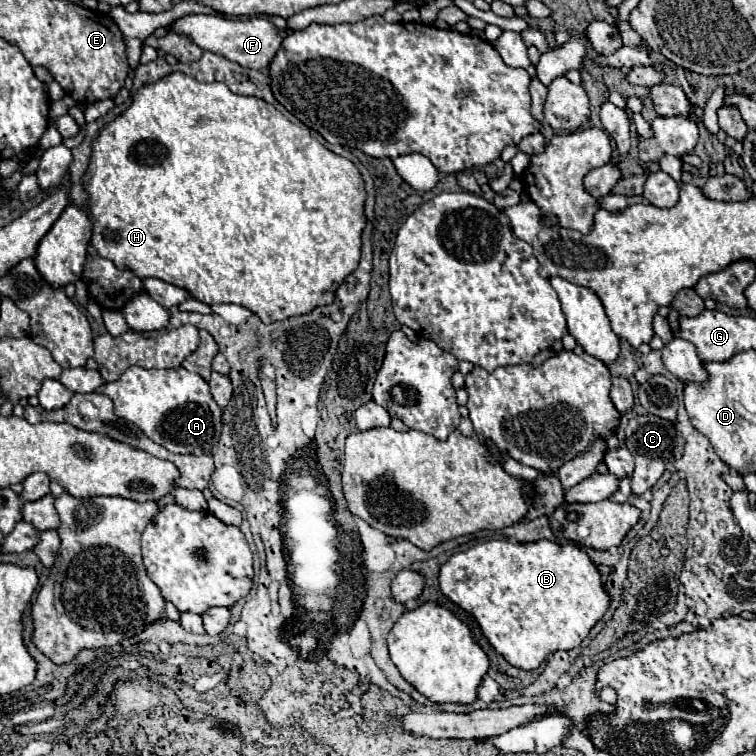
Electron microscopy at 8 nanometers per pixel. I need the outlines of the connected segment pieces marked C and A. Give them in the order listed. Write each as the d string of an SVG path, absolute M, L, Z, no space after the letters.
M651 414L631 418L625 428L625 436L627 436L627 450L635 458L631 490L633 490L633 494L645 494L663 476L667 466L673 464L675 460L679 460L679 456L683 456L685 440L683 440L683 436L679 436L679 430L675 428L673 422L663 420L659 416L651 416Z
M127 368L117 382L101 388L115 404L115 414L139 426L153 442L175 454L207 454L219 440L221 408L215 404L209 384L195 372Z

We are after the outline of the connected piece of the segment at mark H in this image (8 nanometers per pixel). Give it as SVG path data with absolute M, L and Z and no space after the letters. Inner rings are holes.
M173 72L165 78L161 78L159 82L155 84L149 84L149 86L143 86L135 96L133 96L133 104L119 116L115 118L99 136L97 142L93 142L93 158L91 158L91 164L89 164L89 170L85 172L83 176L83 182L85 182L85 190L89 192L91 196L91 220L93 220L93 238L91 238L91 244L97 248L99 256L111 260L117 268L127 268L131 272L135 272L135 276L139 278L159 278L163 282L169 282L173 286L179 286L179 288L185 288L195 300L199 302L205 302L205 304L239 304L239 306L245 306L249 308L253 314L257 314L265 324L271 324L271 322L277 322L277 320L285 320L285 318L291 318L291 316L299 316L299 314L307 314L319 306L327 306L331 304L331 300L335 300L335 290L339 288L339 284L343 284L343 280L357 268L359 264L359 256L361 256L361 234L363 234L363 228L367 224L367 218L365 218L365 210L363 210L363 204L365 204L365 198L367 198L367 192L365 192L365 182L363 182L363 176L359 172L359 168L331 152L329 148L325 148L317 138L311 136L311 130L307 126L297 126L293 122L289 122L277 108L273 108L271 104L267 104L265 100L261 98L255 98L255 96L239 96L239 94L233 94L225 84L221 82L213 82L213 84L205 84L205 82L197 82L193 76L187 76L183 72Z

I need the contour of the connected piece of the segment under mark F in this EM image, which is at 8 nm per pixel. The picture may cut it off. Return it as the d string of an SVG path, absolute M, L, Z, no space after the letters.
M187 14L171 24L171 32L191 38L201 50L209 50L253 70L265 70L283 40L279 30L265 18L217 18L207 14Z

